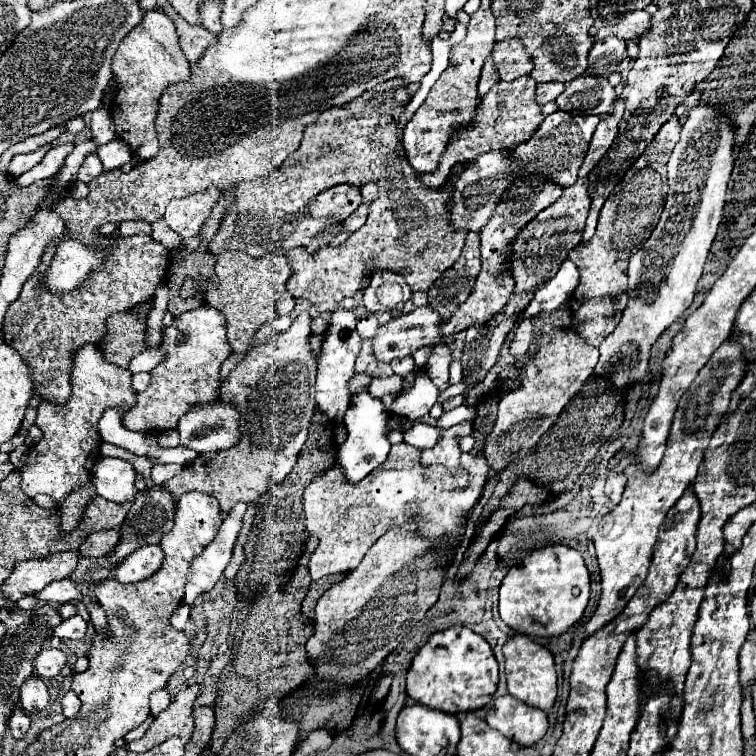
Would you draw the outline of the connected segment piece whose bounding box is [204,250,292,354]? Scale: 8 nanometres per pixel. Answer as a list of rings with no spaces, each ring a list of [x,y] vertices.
[[[222,252],[214,264],[216,284],[204,290],[204,298],[210,306],[216,306],[228,318],[228,342],[232,352],[246,352],[252,336],[264,324],[264,314],[274,314],[276,298],[292,298],[286,290],[286,282],[292,276],[292,266],[284,254],[266,254],[252,258],[244,252]]]

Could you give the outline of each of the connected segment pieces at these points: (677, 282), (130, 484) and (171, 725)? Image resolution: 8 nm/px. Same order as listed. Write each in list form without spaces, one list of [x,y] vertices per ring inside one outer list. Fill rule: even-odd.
[[[696,104],[690,108],[686,122],[682,124],[680,140],[674,146],[668,160],[668,196],[660,216],[658,226],[652,230],[644,246],[632,254],[628,264],[628,304],[622,310],[622,318],[612,334],[600,346],[600,360],[594,372],[626,372],[624,376],[642,378],[648,372],[650,348],[658,336],[678,320],[684,310],[692,304],[696,294],[696,284],[702,276],[704,262],[708,258],[710,246],[716,238],[718,226],[722,222],[722,212],[726,204],[726,190],[734,168],[734,146],[736,146],[736,128],[732,120],[726,118],[718,108],[708,104]]]
[[[102,456],[92,468],[92,484],[96,486],[98,496],[110,502],[128,502],[138,494],[134,486],[136,472],[132,464],[120,458]]]
[[[188,686],[186,690],[178,692],[176,698],[170,702],[170,706],[154,718],[148,732],[140,740],[126,744],[126,748],[132,752],[146,752],[172,736],[188,740],[194,730],[192,704],[196,700],[196,692],[198,692],[198,686]]]

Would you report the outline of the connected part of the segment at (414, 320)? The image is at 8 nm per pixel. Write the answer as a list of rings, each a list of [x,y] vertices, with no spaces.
[[[432,306],[416,308],[378,328],[374,354],[380,362],[414,354],[418,348],[442,344],[442,316]]]

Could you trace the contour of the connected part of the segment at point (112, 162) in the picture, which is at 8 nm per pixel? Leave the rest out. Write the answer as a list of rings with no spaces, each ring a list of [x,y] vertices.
[[[114,138],[114,140],[110,140],[108,144],[102,144],[96,152],[98,152],[98,158],[100,158],[100,162],[102,162],[104,172],[122,168],[126,162],[132,160],[132,150],[130,150],[130,146],[128,146],[126,142],[122,142],[120,138]]]

